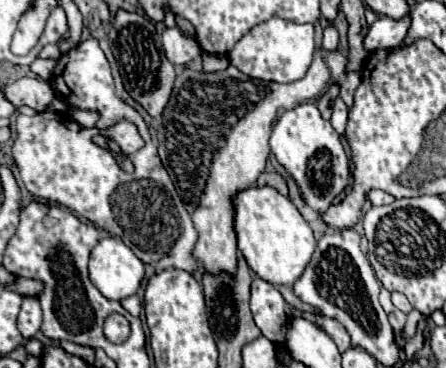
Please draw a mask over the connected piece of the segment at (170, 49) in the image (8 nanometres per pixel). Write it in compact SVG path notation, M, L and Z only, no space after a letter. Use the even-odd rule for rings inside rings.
M179 26L173 28L165 28L161 32L161 40L163 40L163 50L165 56L173 62L173 64L187 64L191 62L195 56L201 54L201 48L195 40L187 38Z

